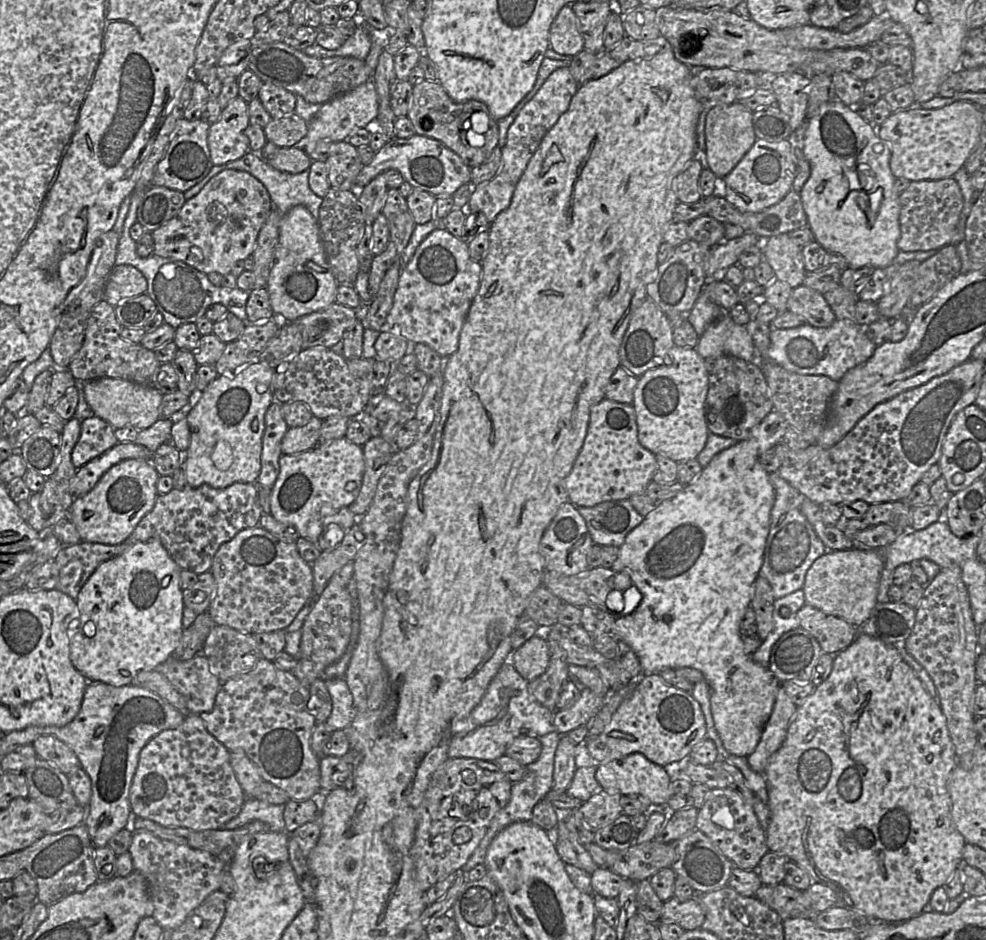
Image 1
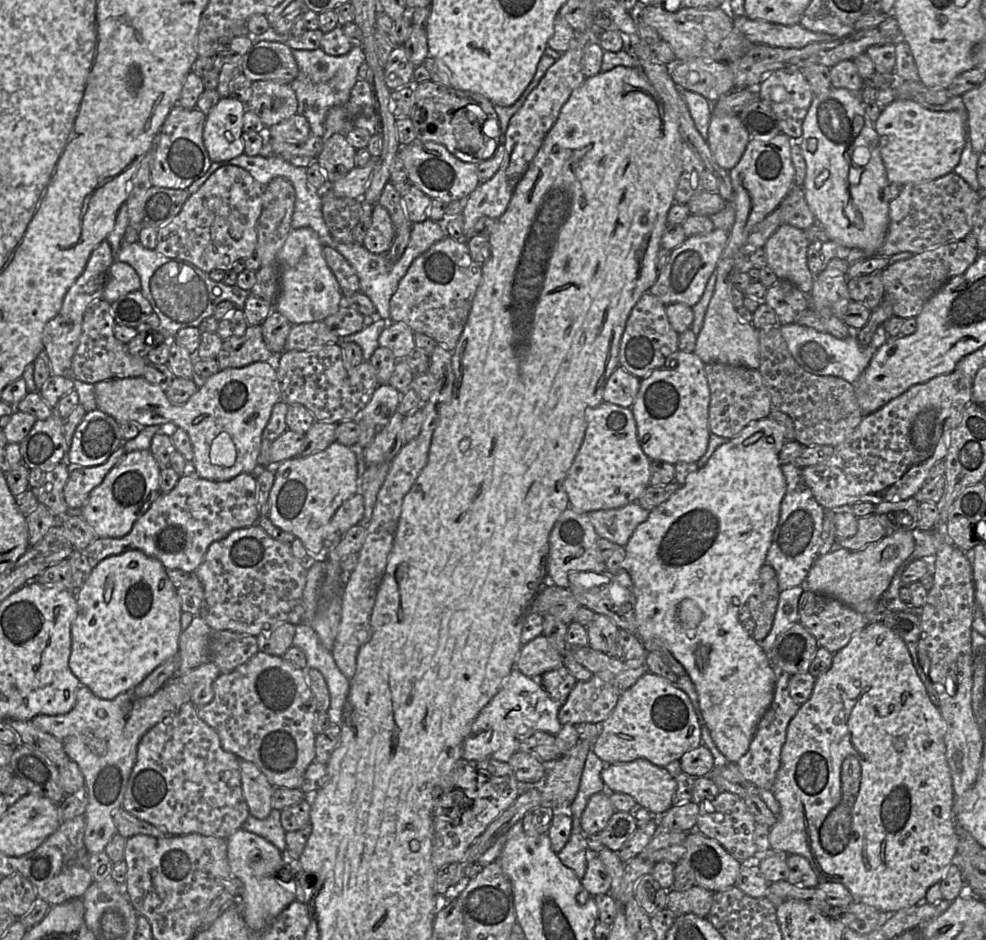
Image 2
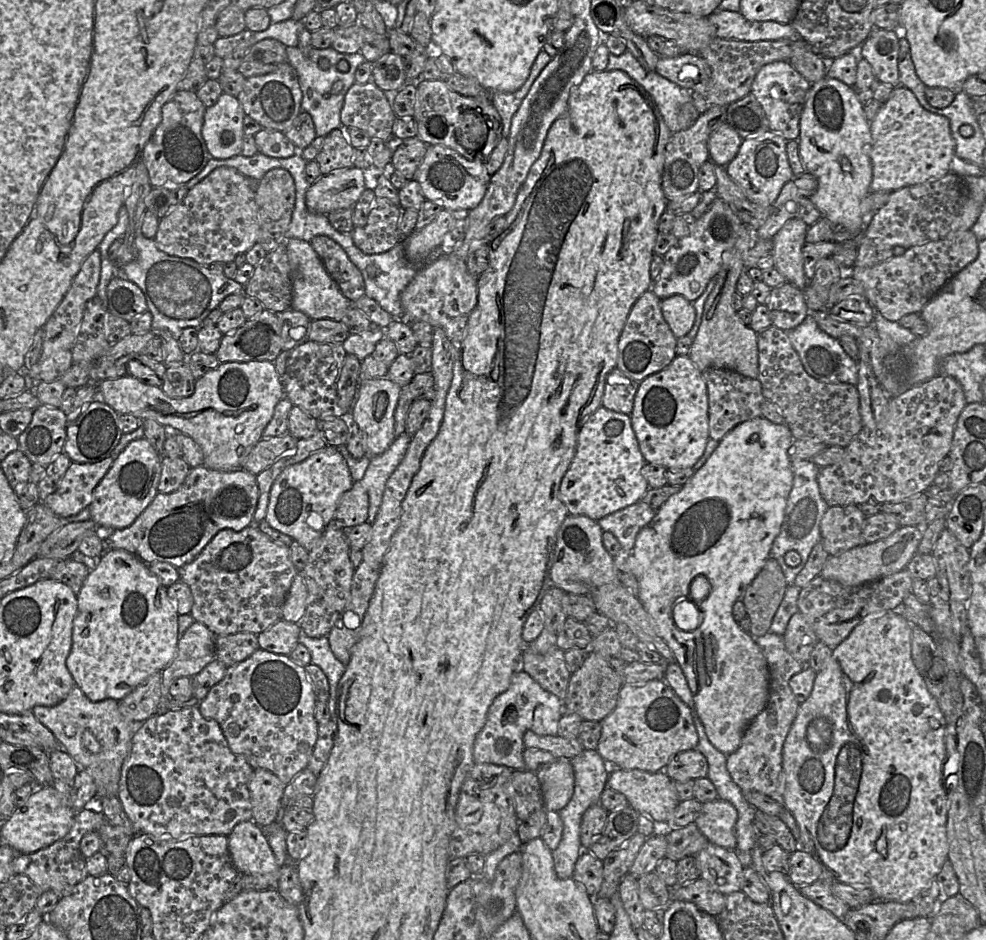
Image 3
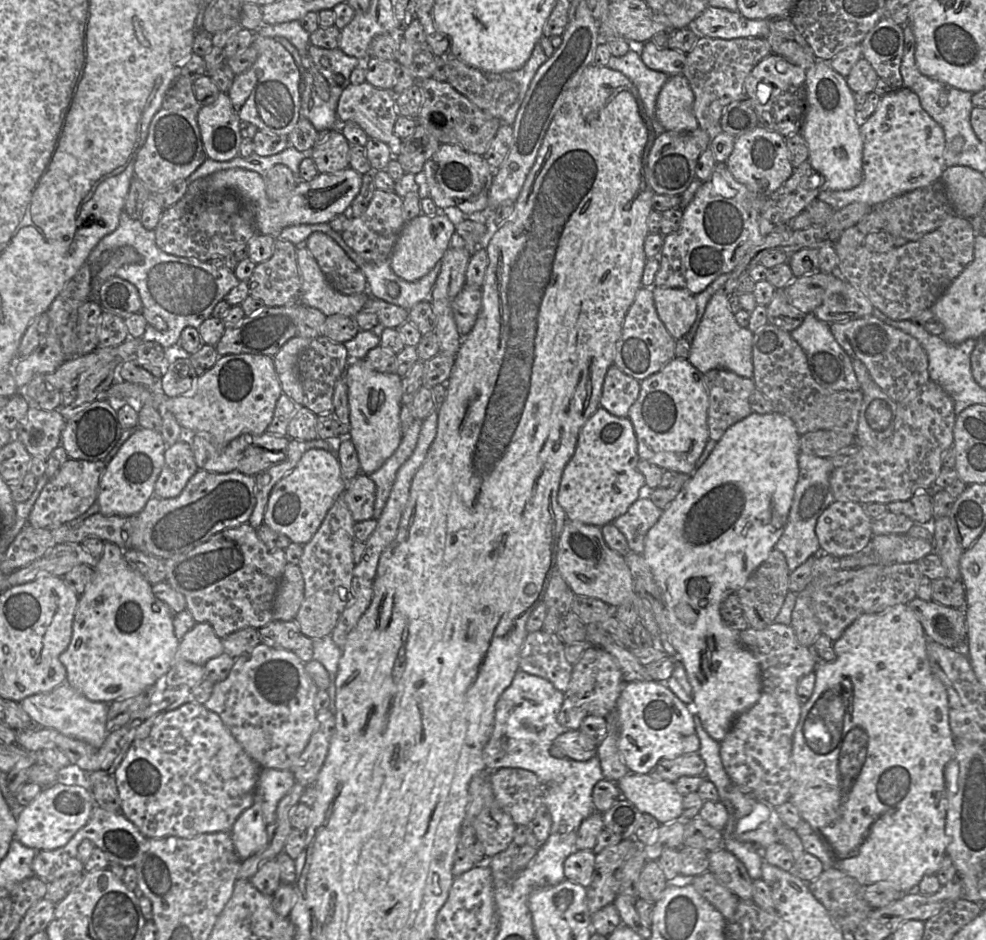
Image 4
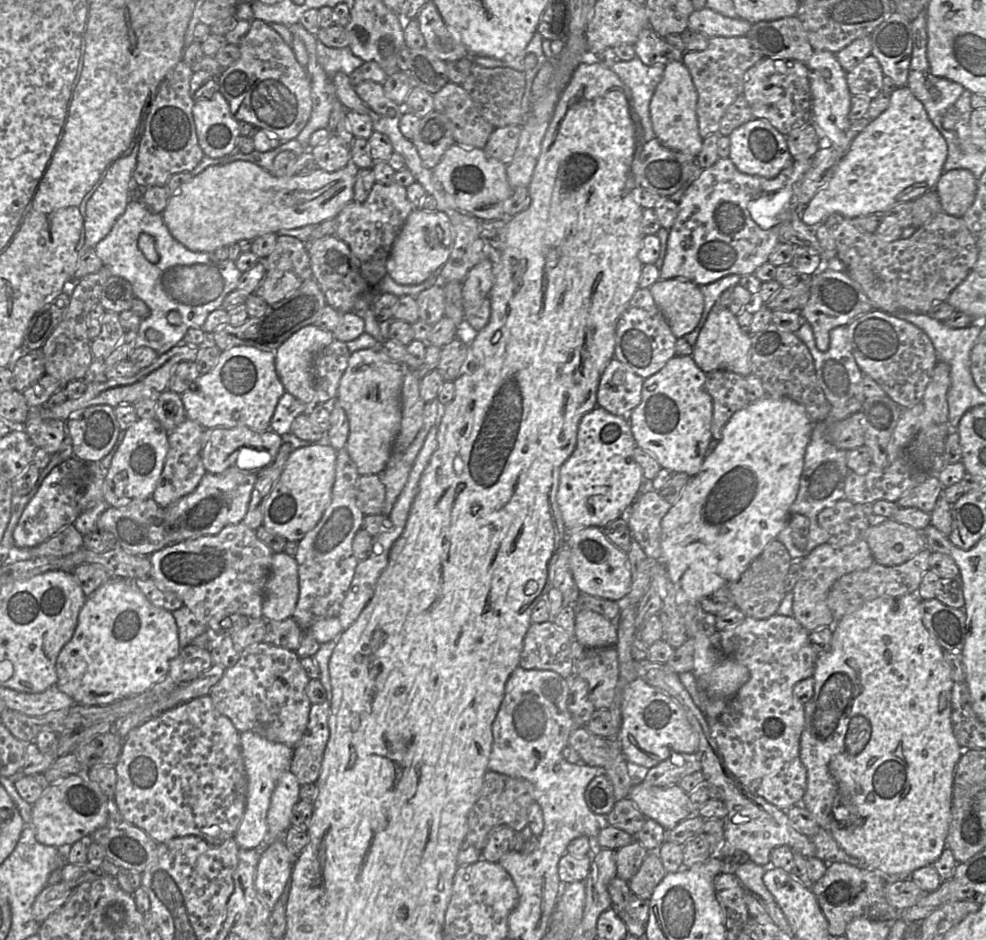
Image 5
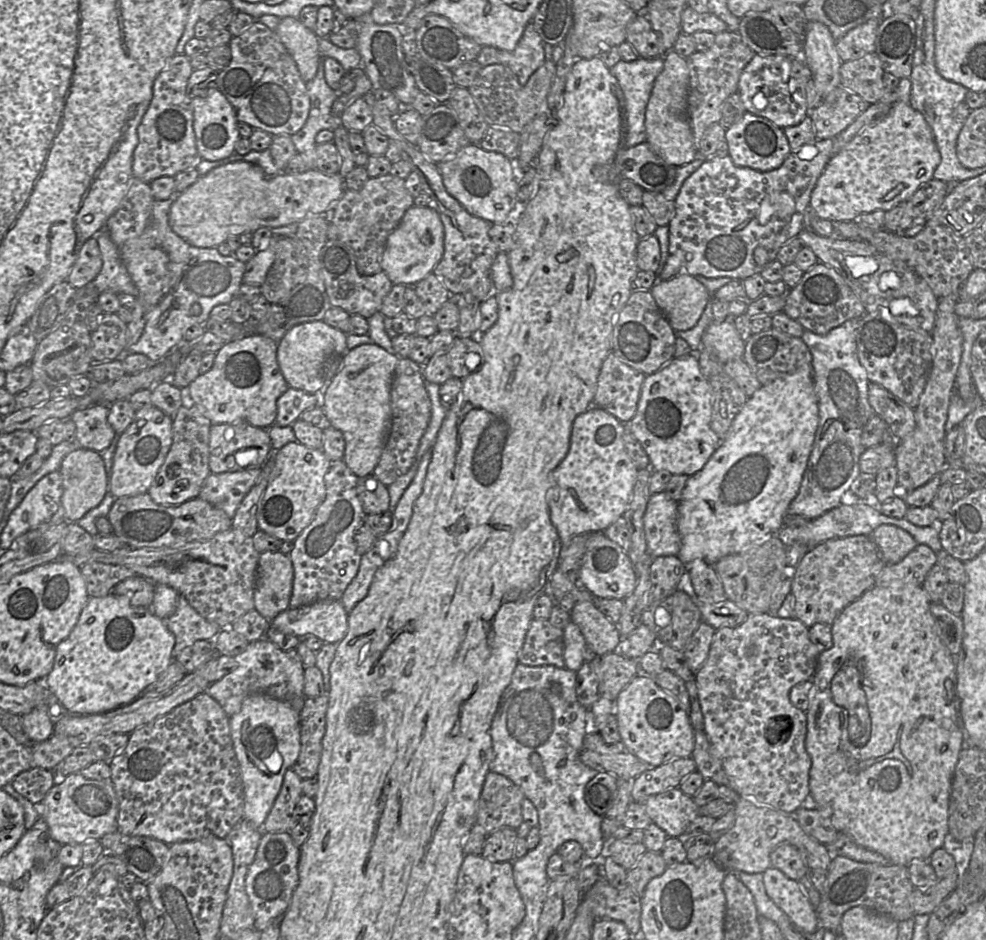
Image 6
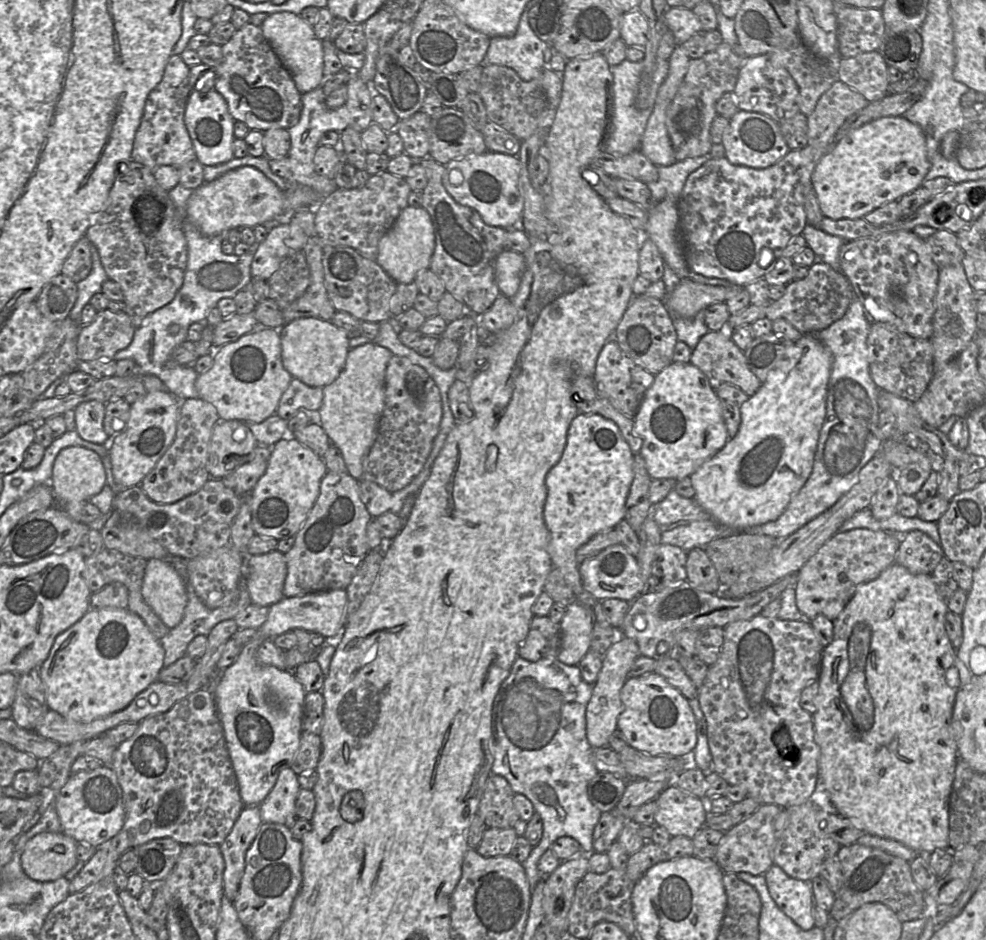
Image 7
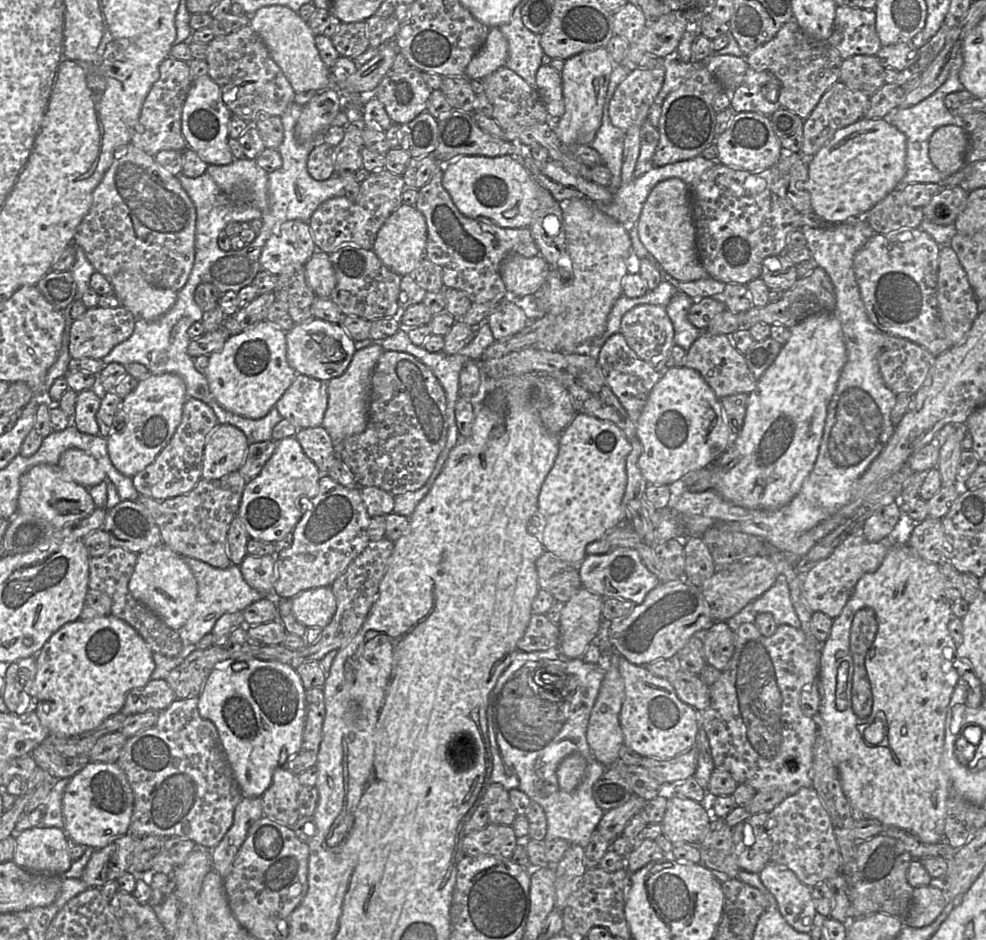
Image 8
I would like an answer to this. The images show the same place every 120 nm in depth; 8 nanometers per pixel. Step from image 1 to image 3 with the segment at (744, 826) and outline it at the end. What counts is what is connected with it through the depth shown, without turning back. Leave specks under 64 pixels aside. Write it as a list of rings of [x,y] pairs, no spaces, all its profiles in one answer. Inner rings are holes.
[[[715,799],[702,803],[695,824],[710,843],[736,849],[737,809],[728,801]]]

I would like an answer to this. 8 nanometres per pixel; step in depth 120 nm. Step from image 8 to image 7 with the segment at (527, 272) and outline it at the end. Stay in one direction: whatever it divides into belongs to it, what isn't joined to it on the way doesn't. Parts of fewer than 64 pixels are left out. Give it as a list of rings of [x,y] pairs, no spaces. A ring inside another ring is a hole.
[[[503,250],[495,260],[495,280],[501,294],[511,299],[518,292],[526,267],[523,254]]]

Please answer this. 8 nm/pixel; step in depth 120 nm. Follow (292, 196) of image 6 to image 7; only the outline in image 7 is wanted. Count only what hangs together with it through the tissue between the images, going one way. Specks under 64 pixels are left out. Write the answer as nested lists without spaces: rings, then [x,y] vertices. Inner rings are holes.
[[[242,166],[195,188],[187,201],[187,214],[199,232],[216,236],[233,228],[262,225],[282,213],[294,214],[296,210],[316,213],[324,198],[311,187],[301,184],[291,184],[287,190],[282,190],[260,170]]]

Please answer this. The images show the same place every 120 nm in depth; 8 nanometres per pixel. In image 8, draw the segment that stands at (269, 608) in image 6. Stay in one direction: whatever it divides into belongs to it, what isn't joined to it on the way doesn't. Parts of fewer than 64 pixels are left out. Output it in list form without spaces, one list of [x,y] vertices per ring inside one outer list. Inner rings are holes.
[[[247,554],[239,564],[244,580],[265,597],[273,594],[278,578],[276,555],[252,556]]]

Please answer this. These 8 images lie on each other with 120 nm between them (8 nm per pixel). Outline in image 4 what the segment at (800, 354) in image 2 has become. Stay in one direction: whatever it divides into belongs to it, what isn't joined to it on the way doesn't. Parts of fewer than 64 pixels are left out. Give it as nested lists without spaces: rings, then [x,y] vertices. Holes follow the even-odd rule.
[[[813,313],[807,314],[803,323],[790,334],[806,354],[811,374],[819,385],[833,391],[861,391],[852,358],[834,338],[830,324],[819,320]]]

